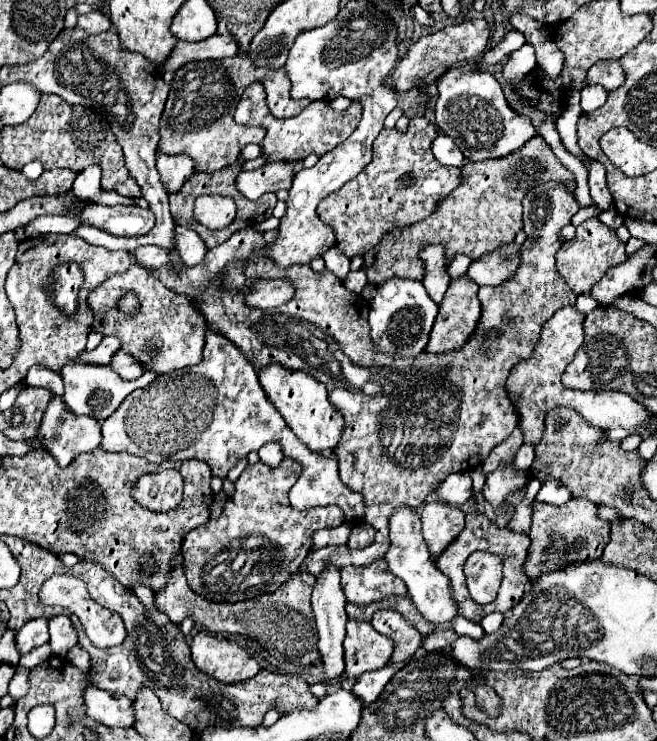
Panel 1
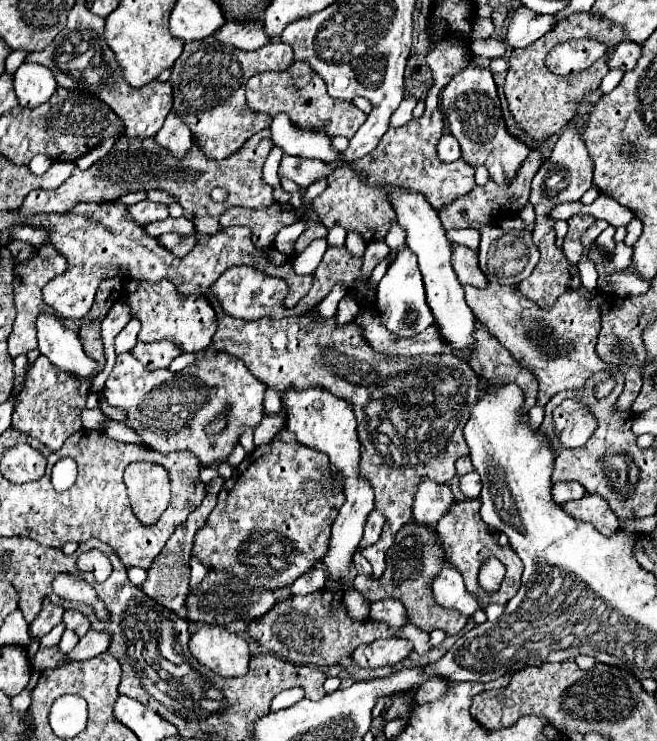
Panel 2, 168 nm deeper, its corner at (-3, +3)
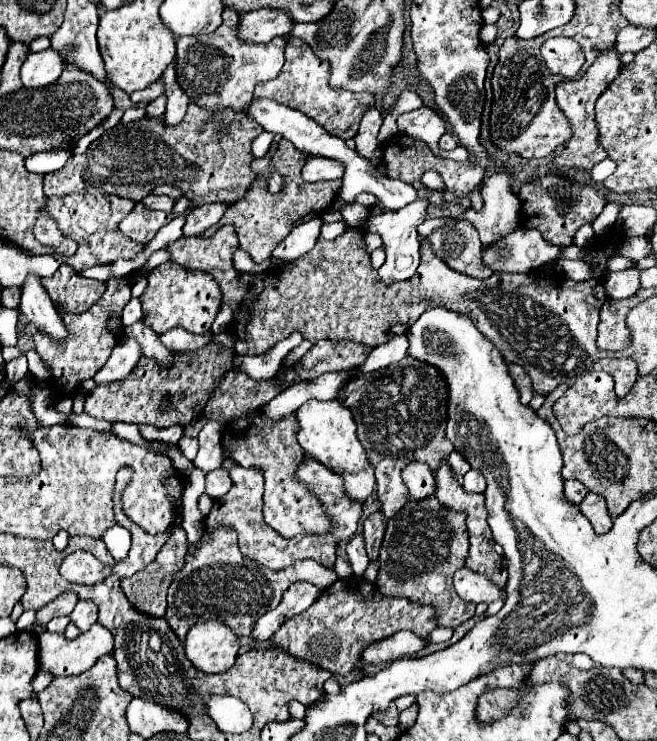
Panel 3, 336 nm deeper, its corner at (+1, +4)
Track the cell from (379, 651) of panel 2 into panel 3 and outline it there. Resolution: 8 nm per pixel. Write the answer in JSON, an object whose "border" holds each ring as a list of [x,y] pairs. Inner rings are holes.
{"border":[[[402,630],[386,640],[374,642],[370,648],[366,648],[366,652],[362,654],[362,660],[370,662],[370,664],[386,664],[386,662],[392,662],[398,658],[414,656],[424,646],[426,646],[424,638],[416,636],[414,632]]]}

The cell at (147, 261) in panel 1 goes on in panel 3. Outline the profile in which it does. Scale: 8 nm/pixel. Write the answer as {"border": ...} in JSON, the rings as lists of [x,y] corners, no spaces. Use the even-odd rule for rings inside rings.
{"border":[[[214,202],[214,204],[204,204],[204,206],[198,206],[194,212],[188,214],[186,218],[186,224],[184,224],[184,236],[190,238],[190,236],[200,236],[206,228],[210,228],[212,224],[216,224],[224,212],[228,210],[228,204],[222,204],[222,202]]]}

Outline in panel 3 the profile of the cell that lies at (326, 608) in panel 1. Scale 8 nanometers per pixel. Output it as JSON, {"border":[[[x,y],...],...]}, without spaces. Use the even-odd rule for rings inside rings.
{"border":[[[308,400],[298,408],[298,424],[300,424],[298,442],[306,450],[306,454],[322,462],[336,474],[340,474],[346,482],[348,494],[364,502],[372,494],[376,478],[374,478],[374,468],[370,464],[368,452],[364,450],[364,446],[356,436],[356,422],[352,412],[338,400],[330,400],[330,402]]]}

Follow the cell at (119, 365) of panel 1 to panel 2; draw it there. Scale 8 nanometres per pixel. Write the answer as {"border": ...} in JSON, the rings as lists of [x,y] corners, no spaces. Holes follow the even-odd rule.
{"border":[[[154,341],[154,343],[136,343],[134,349],[130,351],[144,367],[150,371],[154,369],[164,369],[170,365],[174,357],[178,357],[178,347],[170,345],[170,341]]]}

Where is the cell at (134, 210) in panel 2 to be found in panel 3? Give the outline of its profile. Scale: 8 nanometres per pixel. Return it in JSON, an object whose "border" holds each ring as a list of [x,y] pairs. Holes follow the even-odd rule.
{"border":[[[156,194],[146,196],[142,202],[152,210],[164,210],[164,212],[172,212],[172,208],[176,204],[176,200],[172,196],[156,196]]]}

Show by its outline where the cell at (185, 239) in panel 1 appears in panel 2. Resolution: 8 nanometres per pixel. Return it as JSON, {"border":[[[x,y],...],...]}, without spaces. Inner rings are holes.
{"border":[[[168,217],[166,221],[158,221],[158,223],[154,223],[154,225],[146,225],[144,229],[146,229],[146,233],[148,233],[150,237],[158,237],[158,235],[162,235],[162,233],[178,233],[178,235],[182,235],[182,237],[190,237],[190,235],[196,233],[194,225],[192,225],[188,219],[184,219],[184,217],[178,217],[178,219]]]}

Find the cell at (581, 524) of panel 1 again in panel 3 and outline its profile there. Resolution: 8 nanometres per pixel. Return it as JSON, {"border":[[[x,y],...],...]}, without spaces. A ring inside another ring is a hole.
{"border":[[[586,494],[586,498],[580,504],[580,512],[590,520],[596,534],[606,534],[612,528],[612,518],[606,508],[606,500],[598,494]]]}

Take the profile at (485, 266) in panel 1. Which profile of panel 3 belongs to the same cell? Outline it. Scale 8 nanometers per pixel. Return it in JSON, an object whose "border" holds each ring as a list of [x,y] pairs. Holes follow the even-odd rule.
{"border":[[[518,228],[484,252],[484,264],[494,272],[536,272],[548,262],[556,262],[564,246],[554,246],[538,230]]]}

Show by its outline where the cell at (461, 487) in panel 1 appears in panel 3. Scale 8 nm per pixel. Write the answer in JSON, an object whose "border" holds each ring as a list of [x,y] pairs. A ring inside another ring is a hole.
{"border":[[[470,470],[464,474],[462,486],[466,492],[484,492],[486,490],[486,478],[478,470]]]}

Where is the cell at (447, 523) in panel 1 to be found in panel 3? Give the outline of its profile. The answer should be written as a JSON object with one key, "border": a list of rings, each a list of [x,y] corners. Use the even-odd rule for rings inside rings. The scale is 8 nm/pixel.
{"border":[[[408,462],[402,468],[402,480],[406,484],[406,488],[410,490],[414,500],[424,500],[430,494],[436,492],[436,484],[434,484],[434,474],[432,470],[422,464],[422,462]]]}

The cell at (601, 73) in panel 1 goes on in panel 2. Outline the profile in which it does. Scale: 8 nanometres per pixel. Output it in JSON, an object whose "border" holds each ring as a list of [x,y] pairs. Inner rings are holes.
{"border":[[[622,41],[614,47],[610,57],[606,59],[606,65],[608,69],[620,69],[622,73],[628,73],[634,69],[638,57],[640,57],[640,45],[630,45],[630,41]]]}

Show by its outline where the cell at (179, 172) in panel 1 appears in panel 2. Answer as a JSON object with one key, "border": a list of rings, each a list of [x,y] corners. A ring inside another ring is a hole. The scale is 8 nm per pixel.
{"border":[[[172,111],[166,121],[164,127],[160,129],[160,133],[154,137],[154,141],[168,149],[172,157],[182,159],[188,155],[190,147],[192,147],[192,137],[190,137],[190,129],[186,129],[186,125],[182,125],[182,119]]]}

